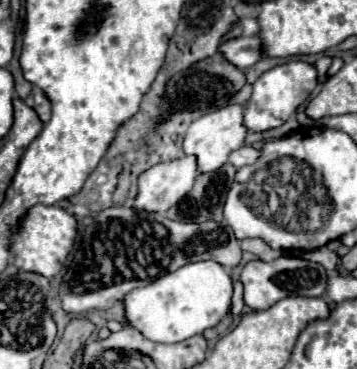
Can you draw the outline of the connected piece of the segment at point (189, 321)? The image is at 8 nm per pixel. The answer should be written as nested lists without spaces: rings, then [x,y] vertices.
[[[203,260],[185,264],[185,268],[165,274],[153,284],[135,288],[125,296],[125,312],[129,324],[149,340],[173,344],[215,328],[231,310],[231,296],[233,280],[229,272],[215,260]]]

